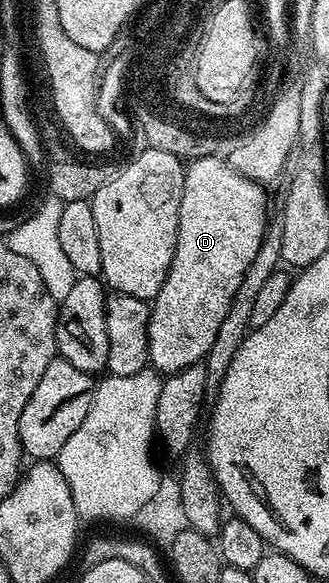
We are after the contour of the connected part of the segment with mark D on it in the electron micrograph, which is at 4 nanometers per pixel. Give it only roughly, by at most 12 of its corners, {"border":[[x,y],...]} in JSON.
{"border":[[185,167],[149,309],[162,376],[202,362],[264,239],[262,184]]}

